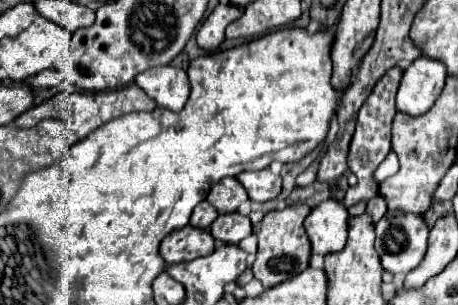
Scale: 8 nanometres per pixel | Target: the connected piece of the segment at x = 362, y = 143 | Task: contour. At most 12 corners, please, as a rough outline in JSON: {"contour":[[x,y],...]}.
{"contour":[[390,68],[360,108],[348,152],[358,184],[344,206],[368,202],[372,174],[390,152],[400,68]]}

